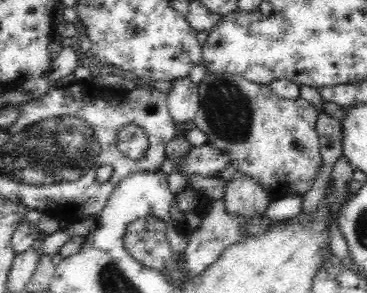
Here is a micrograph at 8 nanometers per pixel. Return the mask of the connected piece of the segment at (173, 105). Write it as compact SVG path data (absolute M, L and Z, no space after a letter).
M189 75L172 81L167 93L167 109L175 122L186 123L194 120L199 111L199 98L197 85Z

